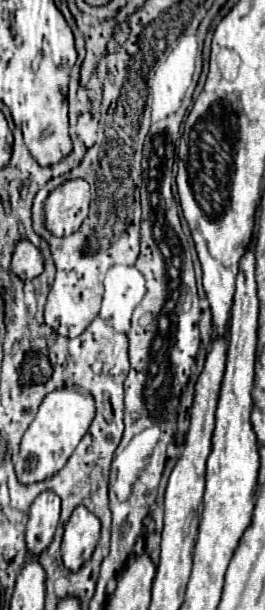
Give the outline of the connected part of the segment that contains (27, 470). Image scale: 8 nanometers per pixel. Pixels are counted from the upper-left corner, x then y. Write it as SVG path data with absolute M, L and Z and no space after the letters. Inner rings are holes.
M62 386L50 394L46 394L34 422L28 426L22 444L20 444L20 460L16 464L16 474L20 482L38 482L54 476L76 450L78 442L88 432L96 414L96 404L92 394L80 392L76 386Z

